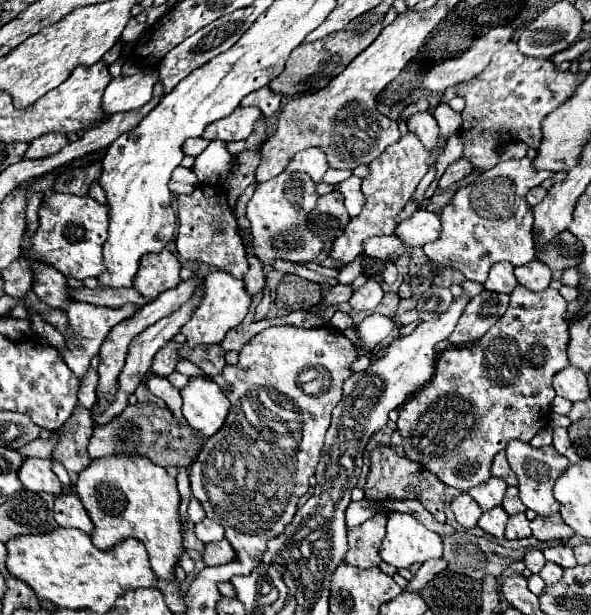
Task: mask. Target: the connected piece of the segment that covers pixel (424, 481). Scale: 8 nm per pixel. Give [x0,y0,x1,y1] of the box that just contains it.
[363,445,447,523]

